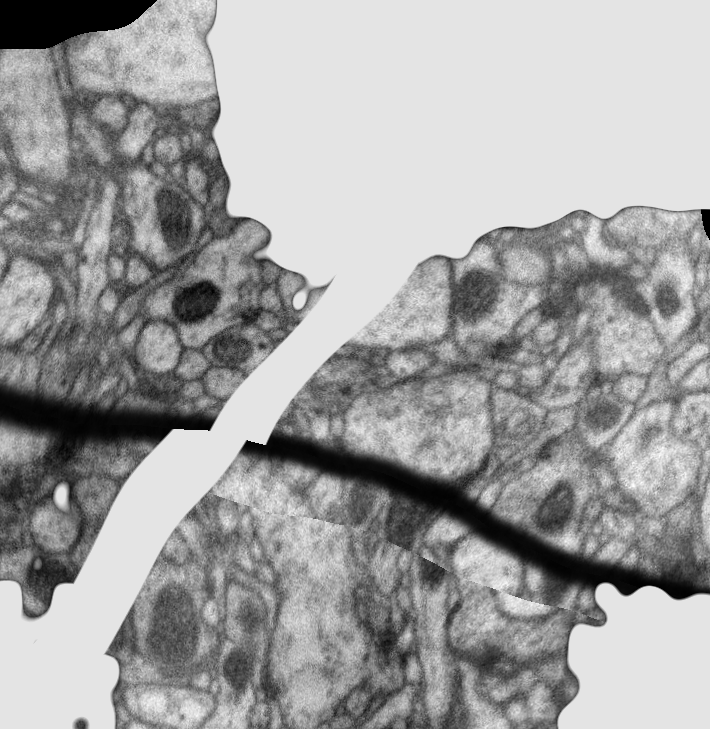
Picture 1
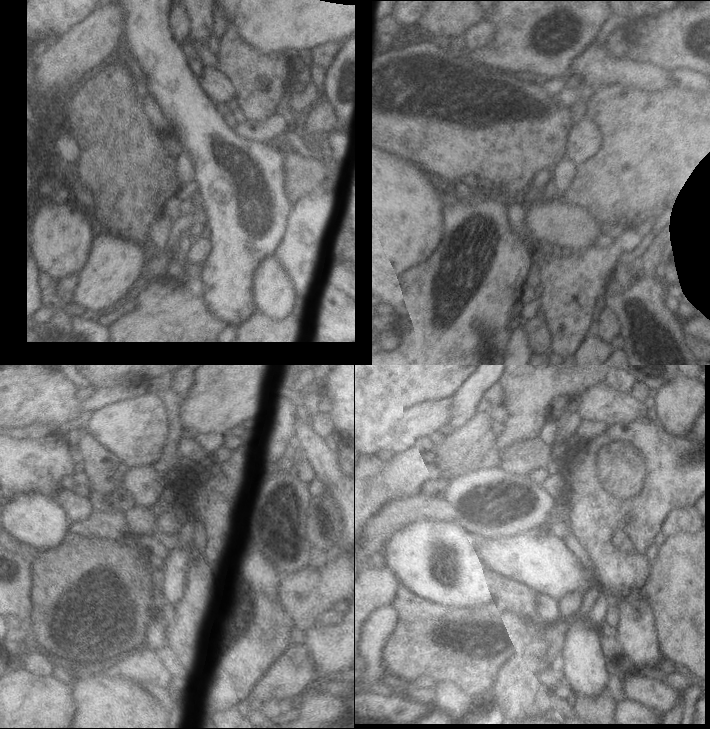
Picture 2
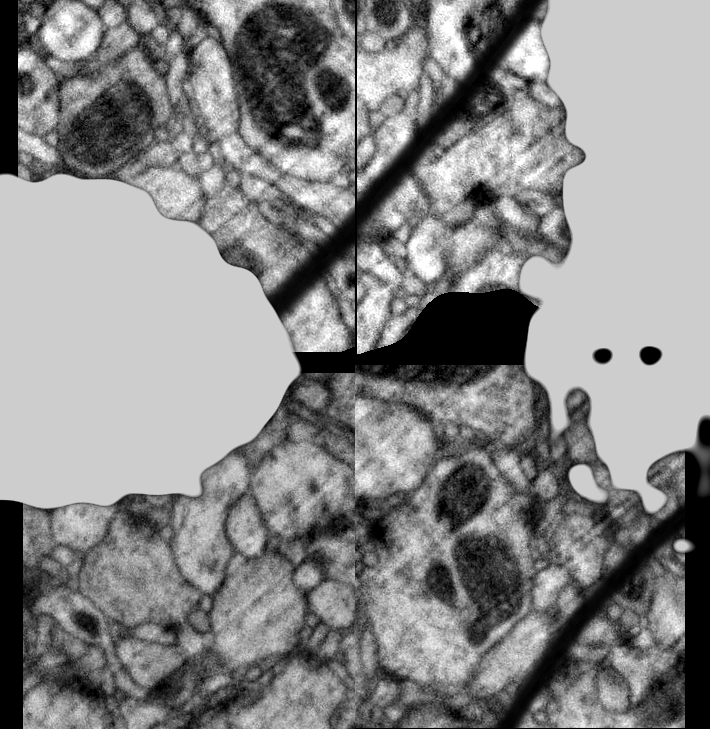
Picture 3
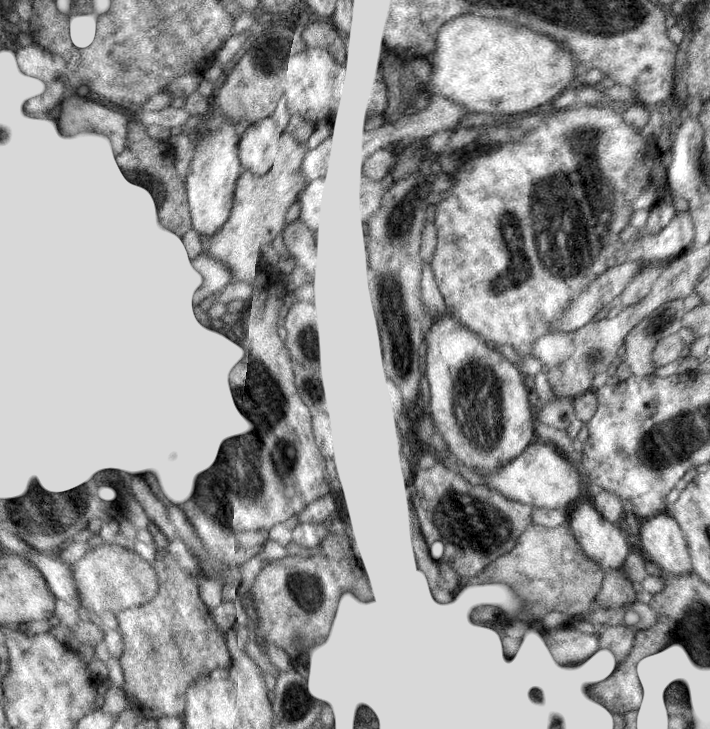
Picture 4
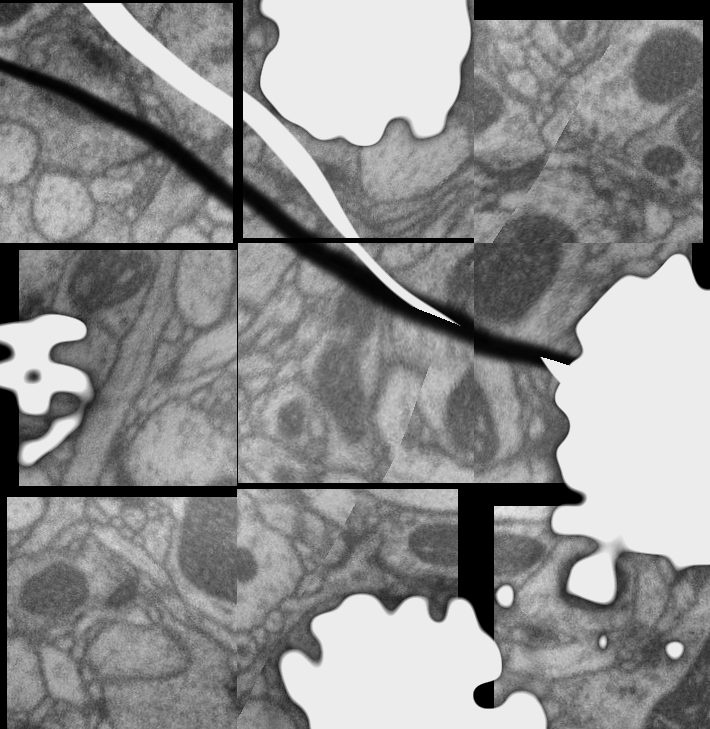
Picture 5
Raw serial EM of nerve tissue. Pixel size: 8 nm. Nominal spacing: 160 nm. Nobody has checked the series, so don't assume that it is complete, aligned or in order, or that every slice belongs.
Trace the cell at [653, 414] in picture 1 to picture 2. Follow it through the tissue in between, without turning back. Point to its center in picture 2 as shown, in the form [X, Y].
[603, 404]

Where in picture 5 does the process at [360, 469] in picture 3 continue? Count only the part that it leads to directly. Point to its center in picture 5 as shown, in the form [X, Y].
[410, 154]

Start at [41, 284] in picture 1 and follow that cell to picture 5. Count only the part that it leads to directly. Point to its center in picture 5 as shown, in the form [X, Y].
[62, 206]

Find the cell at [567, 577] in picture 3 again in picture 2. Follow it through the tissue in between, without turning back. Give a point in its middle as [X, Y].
[518, 355]

